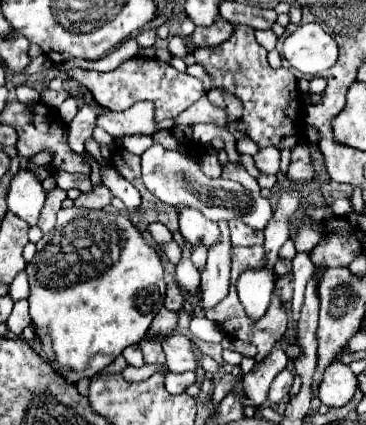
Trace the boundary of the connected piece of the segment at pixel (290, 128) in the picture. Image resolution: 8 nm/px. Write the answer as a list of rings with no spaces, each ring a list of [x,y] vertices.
[[[237,24],[231,38],[225,40],[219,46],[209,46],[209,48],[193,48],[193,58],[197,64],[201,64],[211,76],[213,76],[213,86],[215,88],[223,88],[229,90],[231,94],[239,96],[239,100],[243,102],[243,116],[241,120],[247,126],[247,136],[261,148],[265,146],[275,146],[279,150],[283,148],[291,148],[293,158],[291,158],[291,166],[289,166],[289,178],[291,180],[311,180],[313,178],[313,166],[311,166],[311,158],[309,158],[309,150],[305,146],[305,140],[301,136],[301,124],[299,124],[299,116],[301,116],[301,102],[299,98],[299,90],[297,90],[297,78],[293,76],[291,70],[287,68],[271,68],[267,62],[267,50],[257,44],[255,36],[253,36],[253,28]]]

